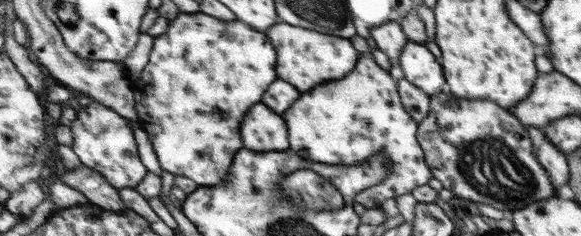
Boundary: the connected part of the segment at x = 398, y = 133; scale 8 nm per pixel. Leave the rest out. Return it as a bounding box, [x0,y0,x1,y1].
[285,51,434,209]

